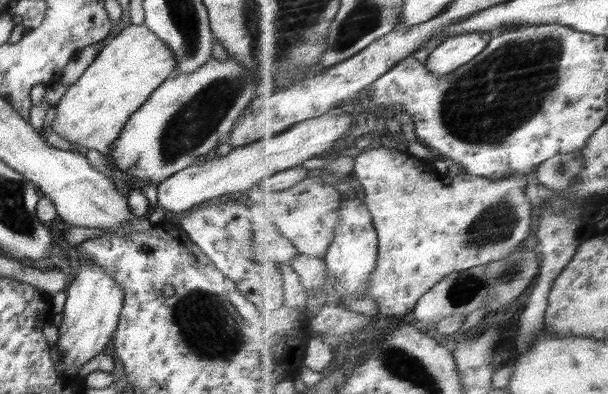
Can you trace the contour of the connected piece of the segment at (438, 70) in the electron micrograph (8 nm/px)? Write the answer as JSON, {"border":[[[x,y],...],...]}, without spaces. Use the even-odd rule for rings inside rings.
{"border":[[[477,31],[449,37],[444,43],[430,48],[431,54],[426,66],[439,79],[449,77],[482,55],[493,39],[491,31]]]}

